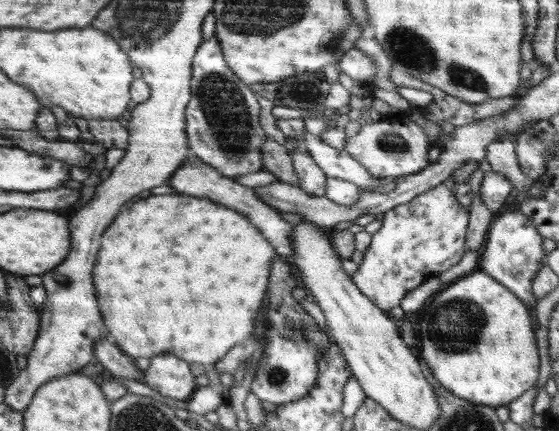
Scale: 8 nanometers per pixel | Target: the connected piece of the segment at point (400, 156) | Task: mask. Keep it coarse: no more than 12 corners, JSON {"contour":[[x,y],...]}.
{"contour":[[381,117],[346,138],[344,150],[383,180],[428,165],[415,121]]}

